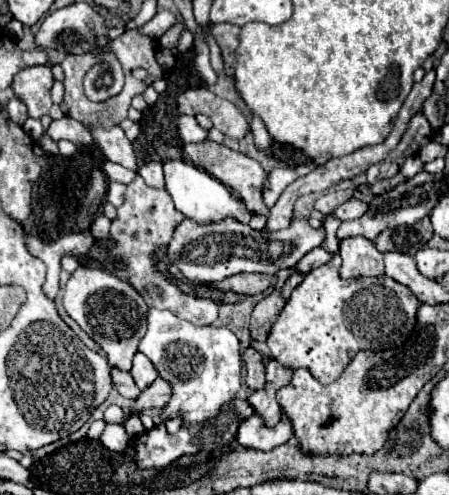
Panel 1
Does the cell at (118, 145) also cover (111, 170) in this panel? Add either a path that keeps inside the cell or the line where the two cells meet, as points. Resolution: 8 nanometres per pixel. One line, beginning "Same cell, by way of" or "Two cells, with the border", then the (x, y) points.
Two cells, with the border (105, 160), (113, 161), (114, 163), (118, 163), (118, 165), (122, 165), (122, 167), (126, 167), (126, 169), (131, 169), (132, 171), (136, 172)

